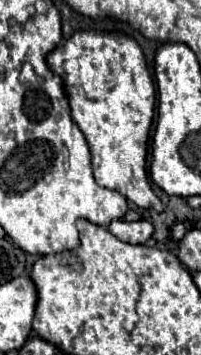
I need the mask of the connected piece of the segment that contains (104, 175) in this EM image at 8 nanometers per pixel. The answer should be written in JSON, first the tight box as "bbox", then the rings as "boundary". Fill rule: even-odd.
{"bbox":[47,32,165,212],"boundary":[[[77,32],[65,46],[47,54],[47,64],[61,76],[71,104],[71,118],[89,142],[95,182],[117,190],[139,210],[153,208],[163,212],[165,206],[147,180],[147,144],[155,114],[155,86],[137,42],[117,32]]]}

